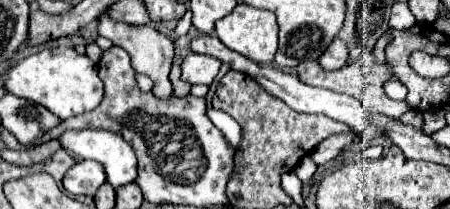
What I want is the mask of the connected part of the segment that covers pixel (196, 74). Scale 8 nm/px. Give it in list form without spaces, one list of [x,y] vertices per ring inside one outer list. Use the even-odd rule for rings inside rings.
[[[191,52],[189,56],[185,56],[181,68],[183,68],[181,80],[189,82],[189,84],[211,86],[213,78],[217,76],[217,72],[221,68],[221,62],[217,58],[213,58],[213,56]]]

